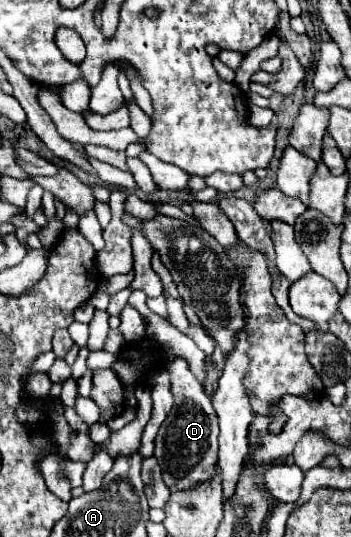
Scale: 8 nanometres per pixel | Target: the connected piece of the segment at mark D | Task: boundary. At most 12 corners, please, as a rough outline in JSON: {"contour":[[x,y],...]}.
{"contour":[[188,361],[154,453],[168,489],[214,477],[218,423]]}

